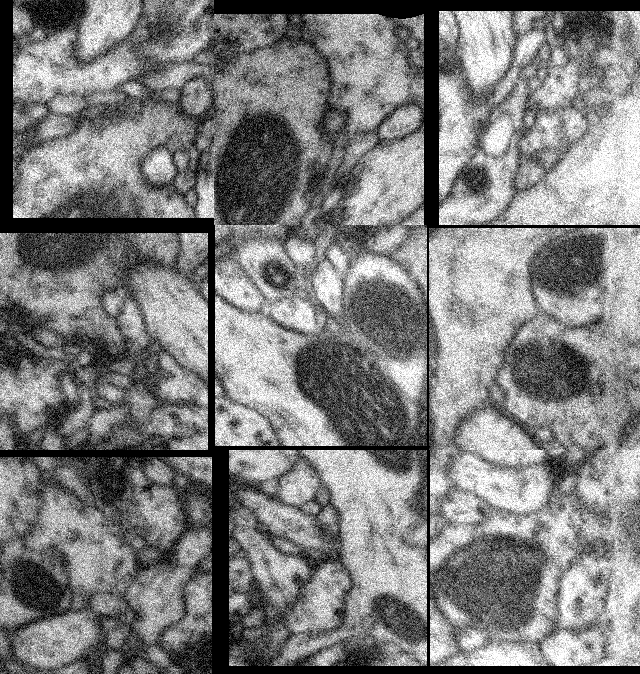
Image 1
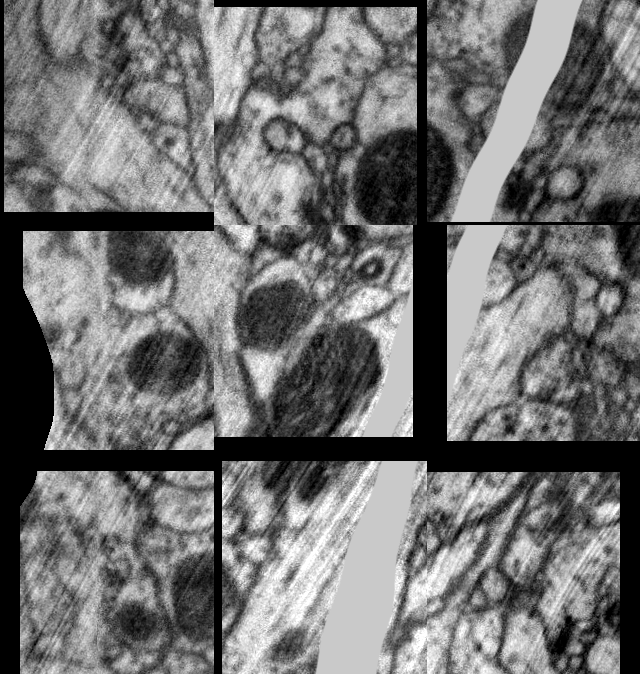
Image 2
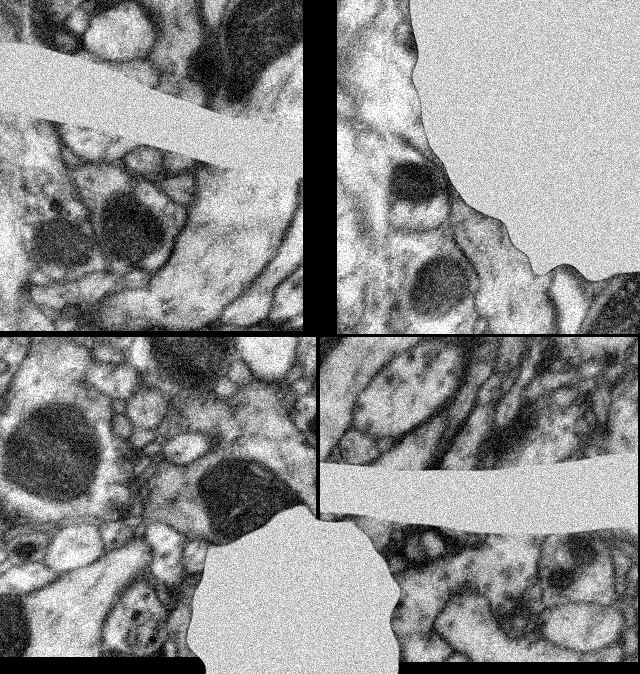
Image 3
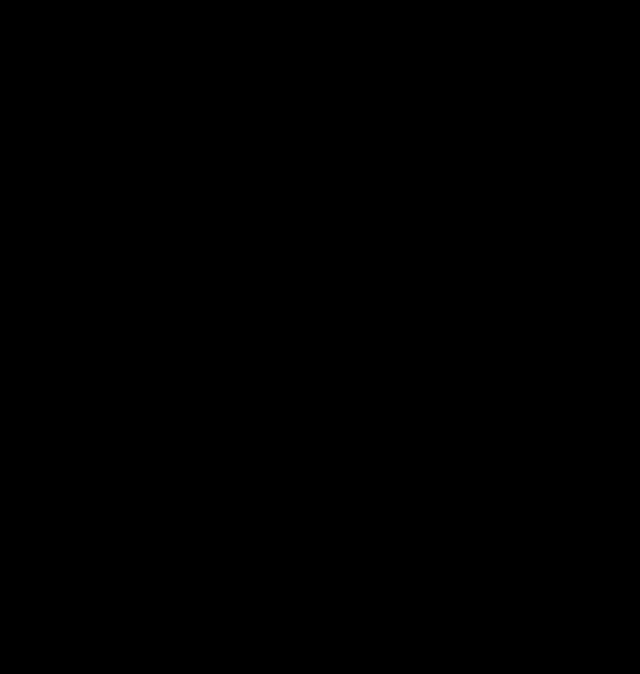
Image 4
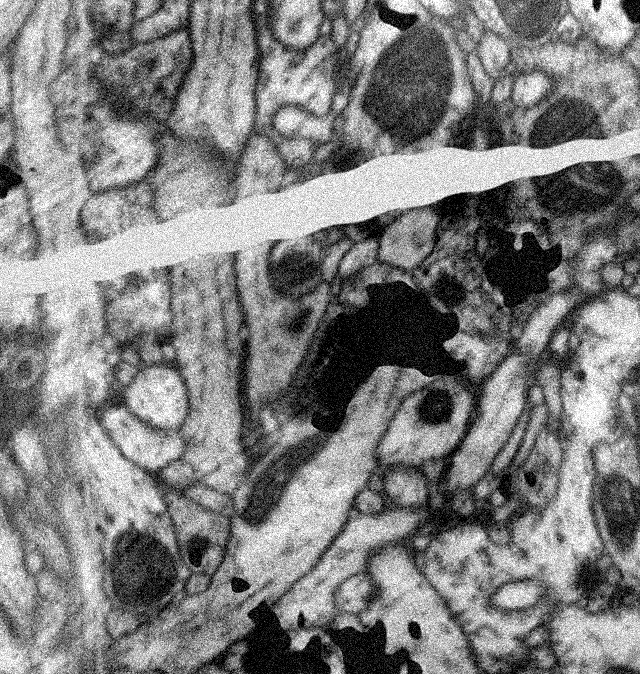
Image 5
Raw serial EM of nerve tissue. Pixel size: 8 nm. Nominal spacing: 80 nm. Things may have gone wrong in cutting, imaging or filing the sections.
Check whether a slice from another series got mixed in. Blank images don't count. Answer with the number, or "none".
none

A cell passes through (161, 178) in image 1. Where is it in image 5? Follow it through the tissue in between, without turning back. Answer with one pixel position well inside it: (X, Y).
(528, 89)

